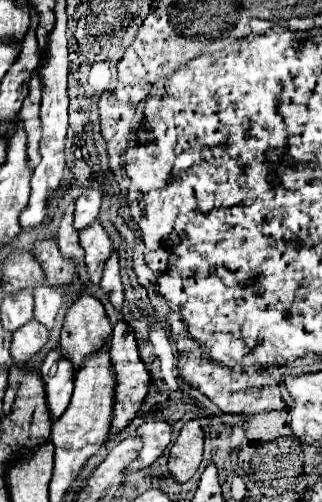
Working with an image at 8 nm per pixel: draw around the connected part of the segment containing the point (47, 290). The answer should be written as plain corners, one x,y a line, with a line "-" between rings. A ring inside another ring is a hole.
36,286
34,288
34,318
44,324
48,330
54,328
58,308
62,304
62,290
54,286

